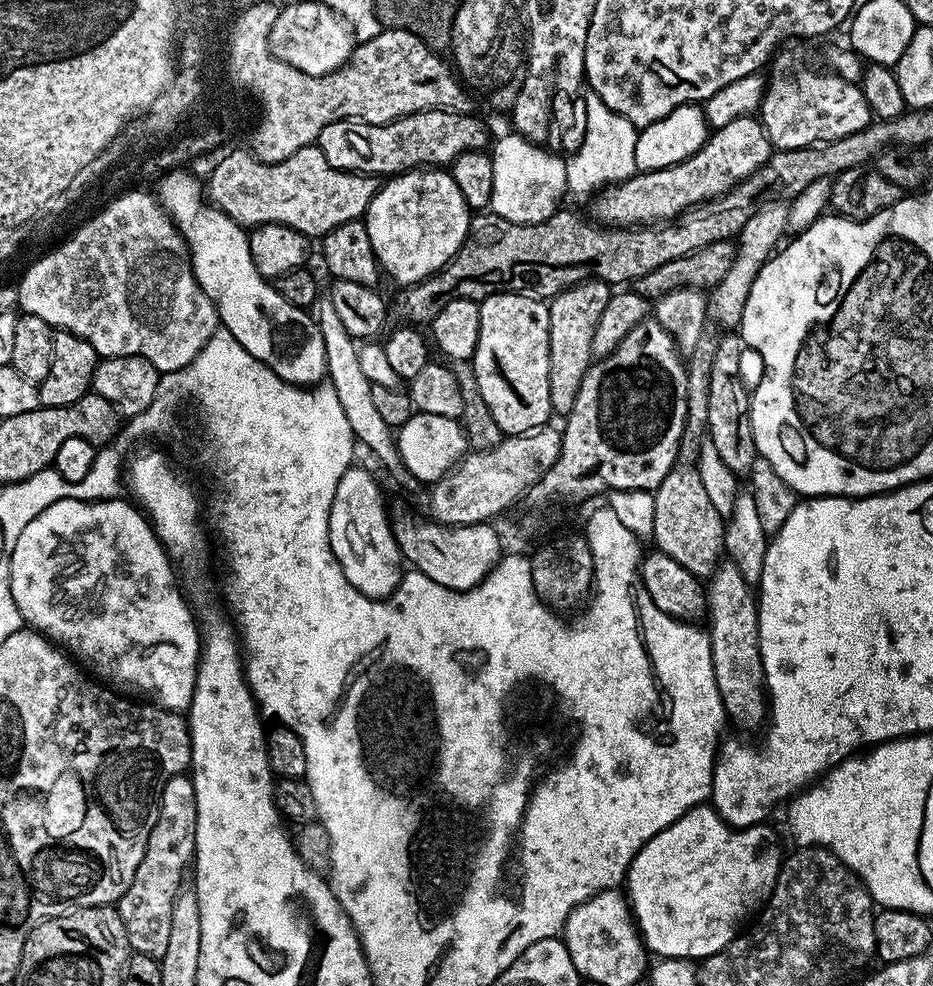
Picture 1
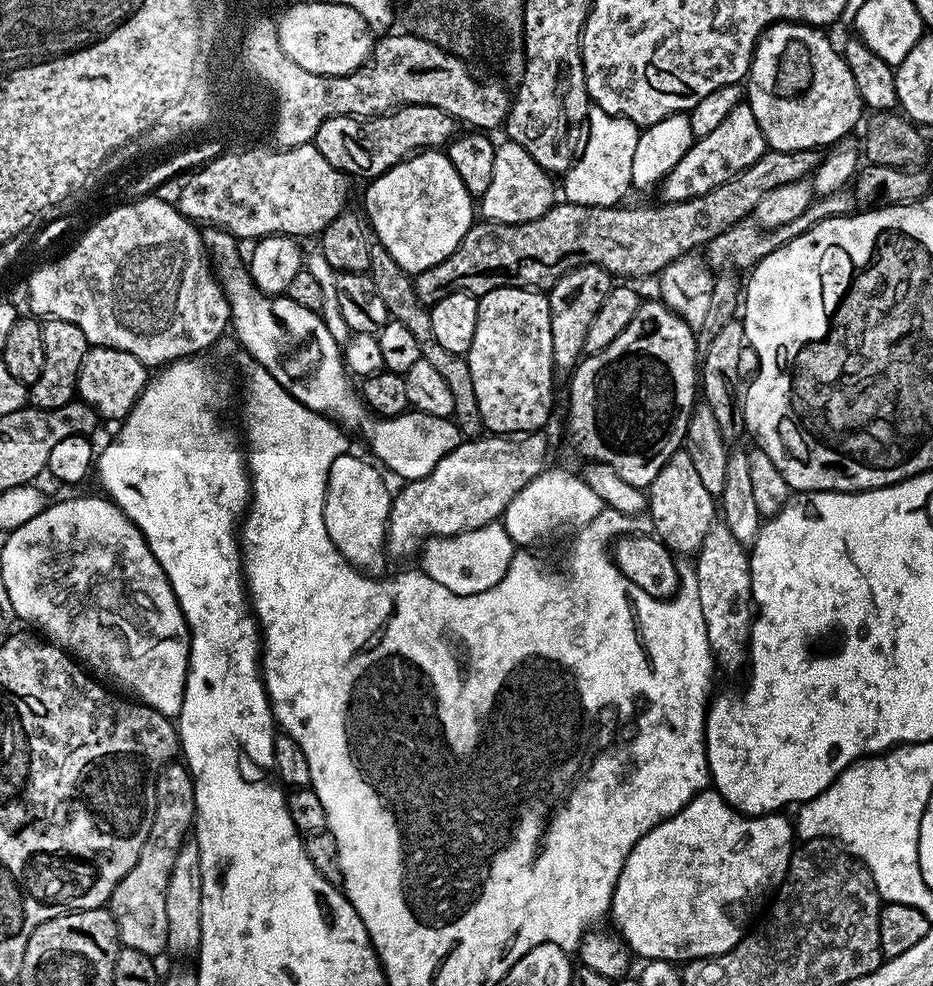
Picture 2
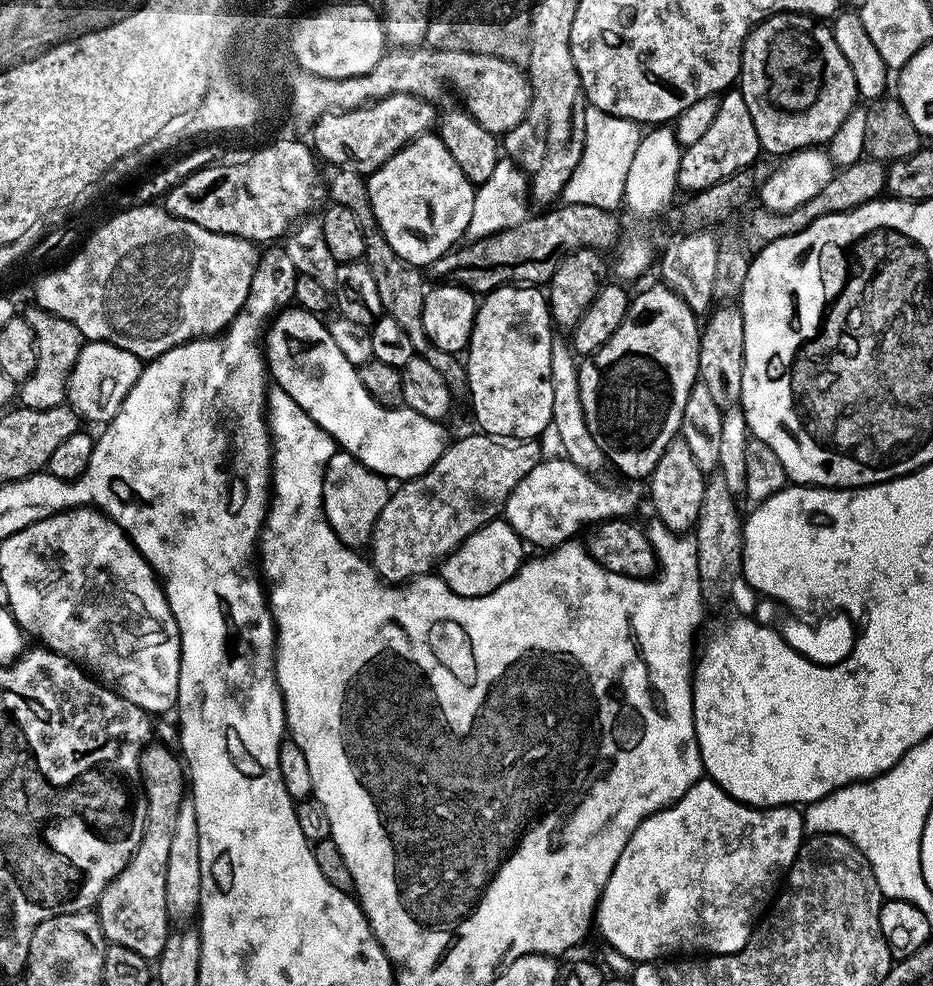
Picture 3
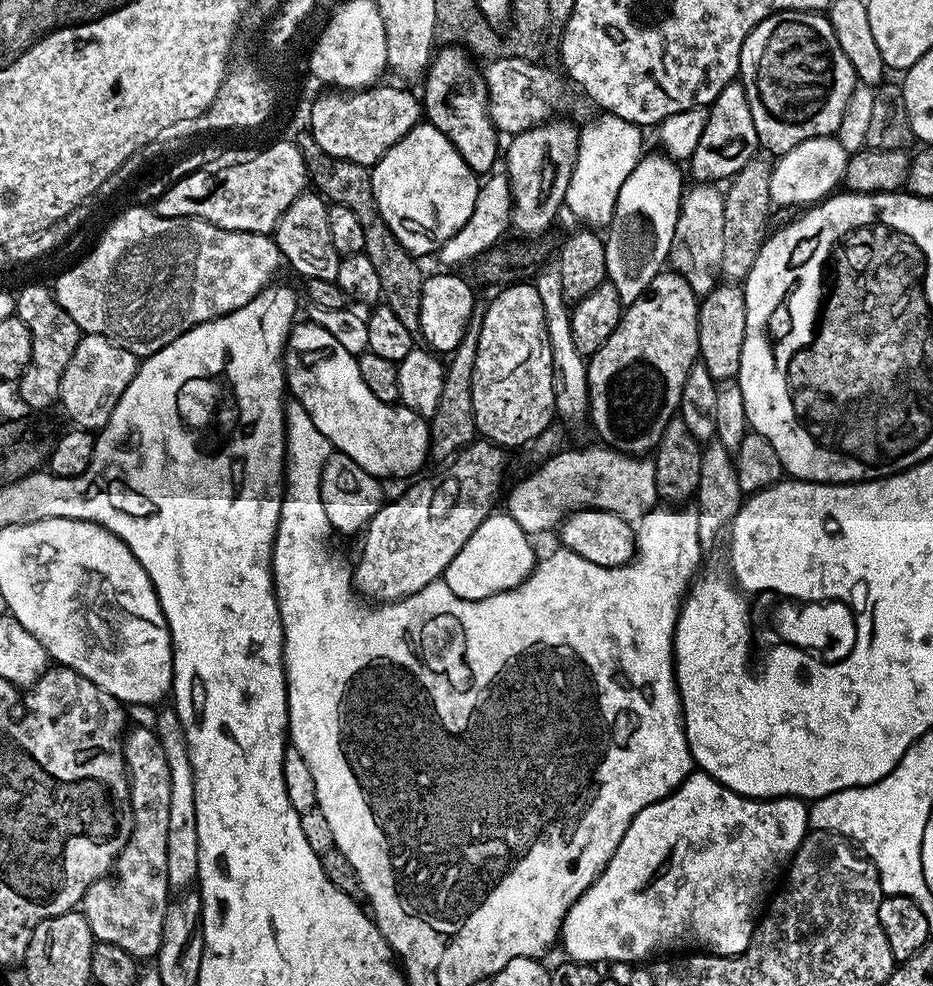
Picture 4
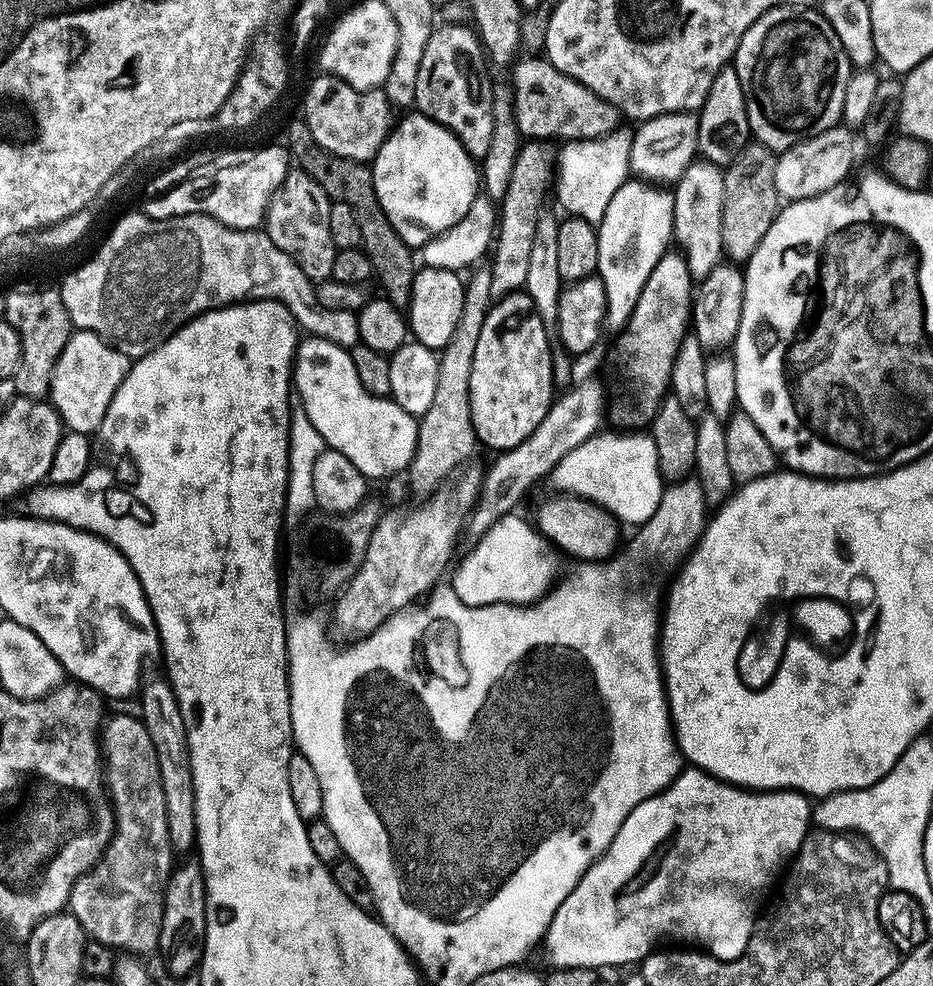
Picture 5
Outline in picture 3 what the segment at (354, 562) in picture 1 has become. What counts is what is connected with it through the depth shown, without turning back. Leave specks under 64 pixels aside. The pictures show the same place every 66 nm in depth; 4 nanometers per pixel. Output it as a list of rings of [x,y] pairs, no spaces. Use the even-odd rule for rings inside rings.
[[[338,450],[330,458],[324,471],[324,513],[334,530],[334,534],[347,548],[363,549],[371,541],[372,530],[375,528],[382,510],[386,506],[390,495],[389,481],[376,472],[372,472],[362,462],[351,456],[350,453]]]

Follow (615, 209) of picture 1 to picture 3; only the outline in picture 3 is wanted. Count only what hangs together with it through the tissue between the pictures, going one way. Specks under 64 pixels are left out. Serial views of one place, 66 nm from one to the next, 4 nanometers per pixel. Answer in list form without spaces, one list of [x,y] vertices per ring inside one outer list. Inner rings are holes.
[[[728,90],[719,97],[716,105],[716,116],[710,122],[706,134],[698,138],[698,142],[687,145],[680,153],[677,185],[688,194],[701,192],[704,188],[722,182],[727,176],[743,172],[757,163],[762,149],[758,142],[758,130],[754,130],[754,118],[750,118],[750,110],[746,107],[746,98],[742,98],[739,90]]]

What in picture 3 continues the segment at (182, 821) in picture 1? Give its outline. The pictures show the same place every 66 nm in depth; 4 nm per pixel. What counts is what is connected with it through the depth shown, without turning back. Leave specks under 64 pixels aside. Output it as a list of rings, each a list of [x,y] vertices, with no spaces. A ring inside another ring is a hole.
[[[149,743],[140,755],[142,795],[148,804],[142,842],[127,866],[108,883],[106,890],[102,890],[94,908],[108,944],[126,946],[126,950],[142,954],[149,962],[160,957],[170,931],[166,910],[166,865],[170,863],[174,818],[178,818],[178,806],[182,806],[186,798],[186,768],[181,757],[166,745],[156,743]]]

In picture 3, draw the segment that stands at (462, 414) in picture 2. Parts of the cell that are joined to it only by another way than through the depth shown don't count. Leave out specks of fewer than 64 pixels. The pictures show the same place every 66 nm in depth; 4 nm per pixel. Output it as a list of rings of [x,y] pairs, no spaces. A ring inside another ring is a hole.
[[[328,164],[323,169],[322,179],[331,203],[346,206],[346,210],[350,210],[354,218],[358,218],[358,226],[362,226],[362,234],[366,238],[363,261],[370,266],[370,274],[374,274],[374,283],[378,285],[378,294],[382,298],[386,315],[394,318],[394,322],[398,322],[406,329],[410,342],[414,342],[416,355],[430,362],[430,366],[434,366],[434,370],[438,370],[438,374],[446,378],[446,386],[452,391],[453,397],[463,397],[468,390],[468,370],[465,361],[457,353],[438,350],[438,346],[430,342],[426,326],[422,326],[422,306],[426,291],[424,276],[420,273],[423,271],[417,265],[406,262],[406,258],[398,258],[398,254],[394,254],[394,246],[386,242],[386,234],[382,234],[378,218],[374,218],[374,210],[370,206],[367,179],[361,173],[349,168],[340,168],[336,164]]]

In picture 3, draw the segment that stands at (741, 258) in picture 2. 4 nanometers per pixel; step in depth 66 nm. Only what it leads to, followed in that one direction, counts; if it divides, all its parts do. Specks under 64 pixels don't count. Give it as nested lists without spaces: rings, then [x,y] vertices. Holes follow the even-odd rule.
[[[863,158],[853,165],[841,167],[820,193],[788,213],[768,212],[761,206],[757,207],[757,212],[750,213],[744,220],[744,228],[742,227],[744,242],[753,253],[761,252],[763,248],[770,246],[770,242],[778,242],[778,238],[790,238],[790,234],[798,234],[798,230],[806,230],[810,222],[826,214],[849,212],[858,206],[868,204],[885,191],[887,183],[888,174],[885,165],[879,160]]]

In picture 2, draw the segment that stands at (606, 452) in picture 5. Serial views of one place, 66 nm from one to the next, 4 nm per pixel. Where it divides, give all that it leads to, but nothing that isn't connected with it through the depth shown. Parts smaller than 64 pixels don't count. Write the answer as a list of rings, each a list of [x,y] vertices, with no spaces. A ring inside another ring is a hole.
[[[546,468],[526,484],[511,499],[505,510],[502,523],[512,543],[520,548],[528,548],[566,528],[579,530],[590,526],[605,504],[594,494],[587,482],[577,473],[560,468]]]

